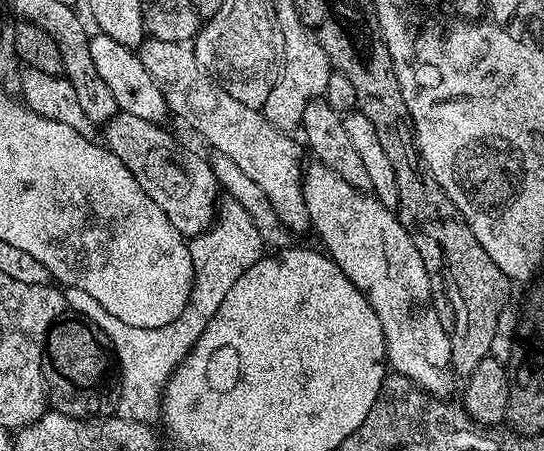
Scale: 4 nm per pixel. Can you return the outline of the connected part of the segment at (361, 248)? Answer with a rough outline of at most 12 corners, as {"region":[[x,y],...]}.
{"region":[[321,164],[302,195],[384,328],[389,369],[456,381],[428,272],[397,213]]}

